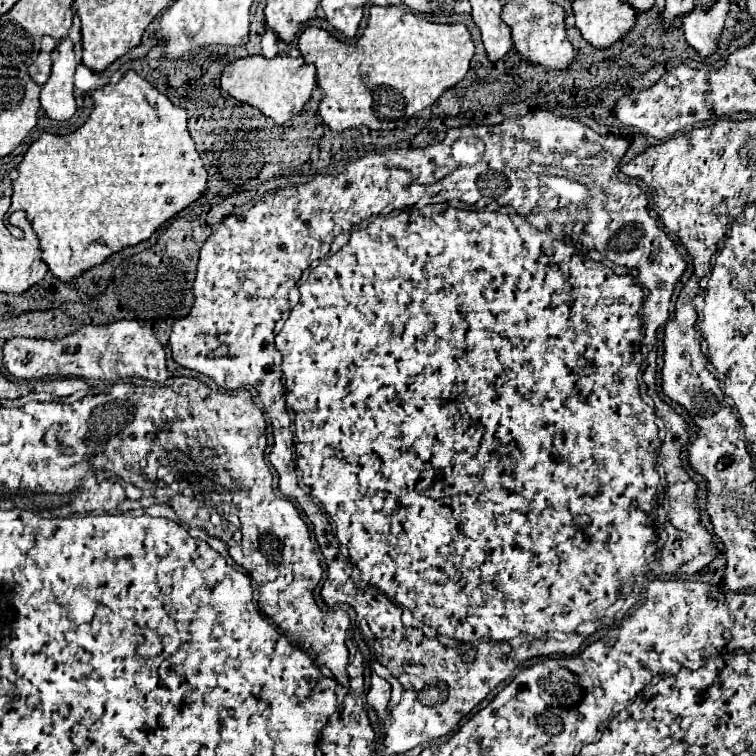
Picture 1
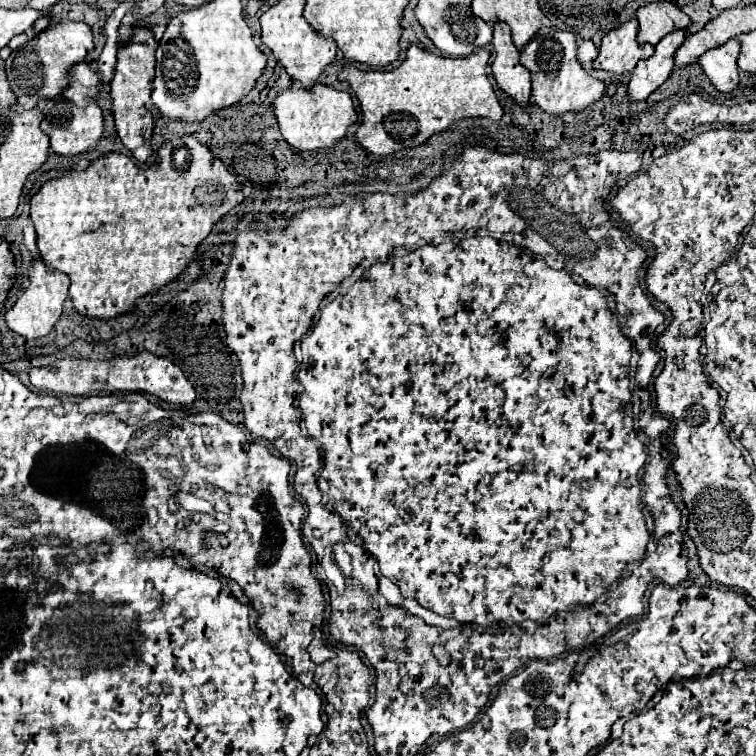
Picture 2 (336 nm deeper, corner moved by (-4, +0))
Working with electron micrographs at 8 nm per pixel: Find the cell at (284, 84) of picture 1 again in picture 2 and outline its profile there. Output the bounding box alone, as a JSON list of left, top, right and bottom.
[272,83,356,151]

